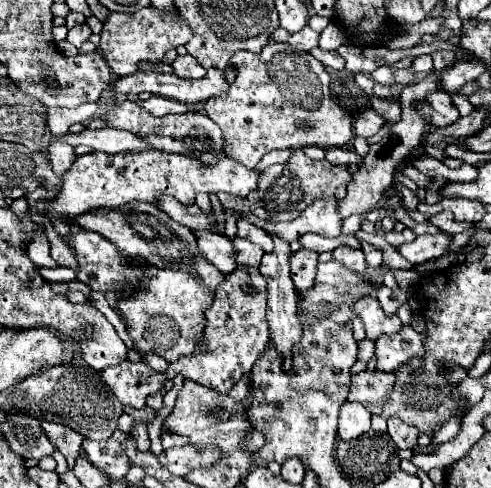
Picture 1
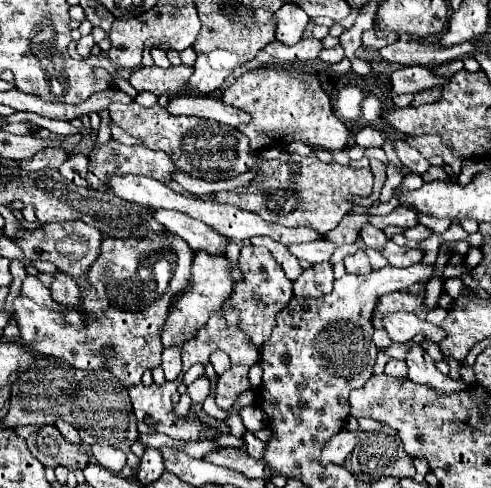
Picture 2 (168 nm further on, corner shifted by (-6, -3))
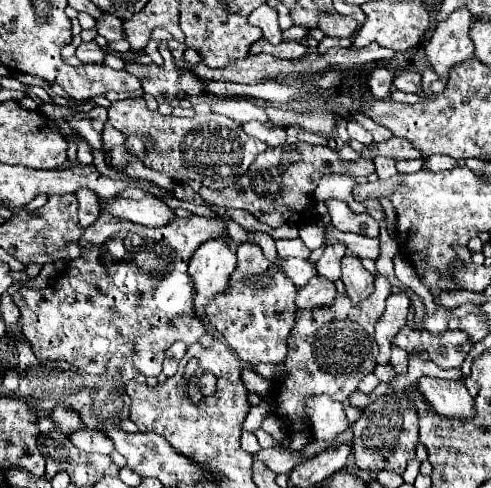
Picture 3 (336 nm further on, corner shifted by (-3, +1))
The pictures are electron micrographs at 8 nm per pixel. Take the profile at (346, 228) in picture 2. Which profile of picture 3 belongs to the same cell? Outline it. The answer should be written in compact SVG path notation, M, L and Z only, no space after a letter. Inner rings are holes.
M335 242L335 244L327 244L323 248L323 256L317 260L317 272L329 280L337 280L341 276L341 258L345 256L347 248L343 248L343 244Z

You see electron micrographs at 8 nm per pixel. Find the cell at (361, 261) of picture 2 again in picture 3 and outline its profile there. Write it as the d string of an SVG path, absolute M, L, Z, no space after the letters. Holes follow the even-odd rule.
M347 254L341 260L341 272L343 272L341 280L345 284L345 290L347 290L349 298L355 300L355 304L365 300L373 292L373 274L363 268L363 264L357 256Z

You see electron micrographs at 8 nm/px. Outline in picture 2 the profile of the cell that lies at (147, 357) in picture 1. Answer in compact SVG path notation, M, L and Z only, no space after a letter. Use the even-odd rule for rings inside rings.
M166 348L162 356L162 370L166 374L166 380L176 380L182 368L180 360L180 348Z

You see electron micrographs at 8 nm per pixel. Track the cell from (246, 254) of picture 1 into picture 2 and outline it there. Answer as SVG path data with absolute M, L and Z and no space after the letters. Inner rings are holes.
M244 244L240 250L238 266L242 272L242 282L240 282L240 286L238 284L234 286L232 296L222 306L224 320L228 326L242 328L250 336L252 344L258 350L262 350L262 344L270 338L270 334L276 326L276 314L282 312L282 308L286 308L286 304L292 298L292 282L286 278L284 270L276 264L272 254L262 246Z

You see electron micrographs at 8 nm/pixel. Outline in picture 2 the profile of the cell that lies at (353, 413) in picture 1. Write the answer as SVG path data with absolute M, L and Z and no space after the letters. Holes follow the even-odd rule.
M340 430L322 450L320 456L320 464L328 466L328 464L344 464L346 458L350 456L350 452L356 446L356 432L350 430Z

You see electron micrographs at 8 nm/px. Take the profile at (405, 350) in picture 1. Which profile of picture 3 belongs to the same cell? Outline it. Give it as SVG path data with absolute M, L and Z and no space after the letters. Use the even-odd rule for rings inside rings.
M421 376L417 388L431 402L437 414L459 420L469 420L473 416L473 398L469 396L461 380L441 380Z

